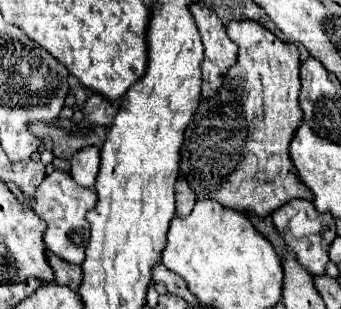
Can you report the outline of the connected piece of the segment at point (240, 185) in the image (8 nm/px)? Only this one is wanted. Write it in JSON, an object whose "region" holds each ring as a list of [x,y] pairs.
{"region":[[[239,20],[227,24],[229,38],[239,46],[237,64],[229,68],[223,78],[223,86],[217,96],[201,100],[193,120],[185,130],[181,146],[181,168],[179,174],[189,182],[191,190],[199,198],[213,198],[223,208],[239,210],[265,218],[289,200],[313,200],[309,188],[301,184],[295,168],[289,160],[289,142],[297,130],[303,112],[299,106],[299,48],[291,42],[281,42],[273,32],[253,20]]]}

